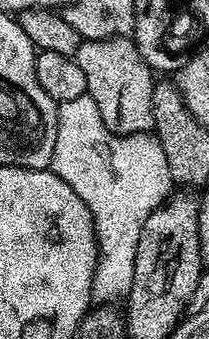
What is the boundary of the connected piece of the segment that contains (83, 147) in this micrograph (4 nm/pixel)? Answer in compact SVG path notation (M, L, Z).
M88 94L59 104L56 116L58 125L50 170L66 181L86 201L86 209L90 209L98 248L92 297L97 304L112 305L123 300L132 287L138 241L146 217L173 190L166 153L159 139L151 134L115 135L102 121L98 105L94 105Z

